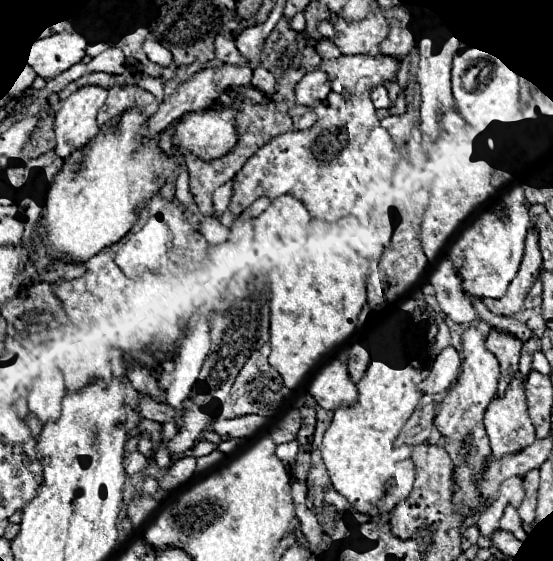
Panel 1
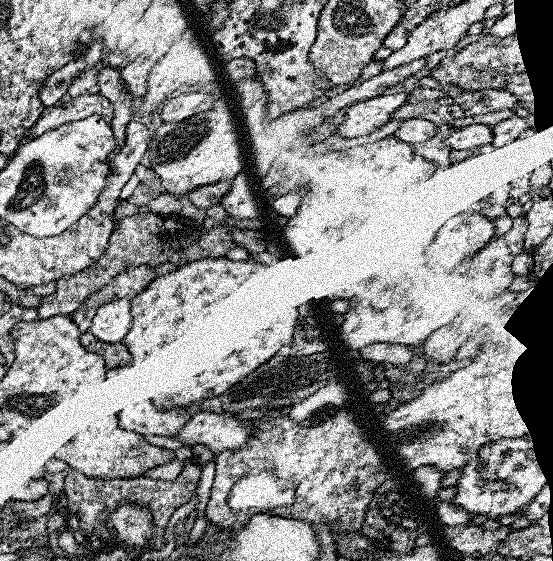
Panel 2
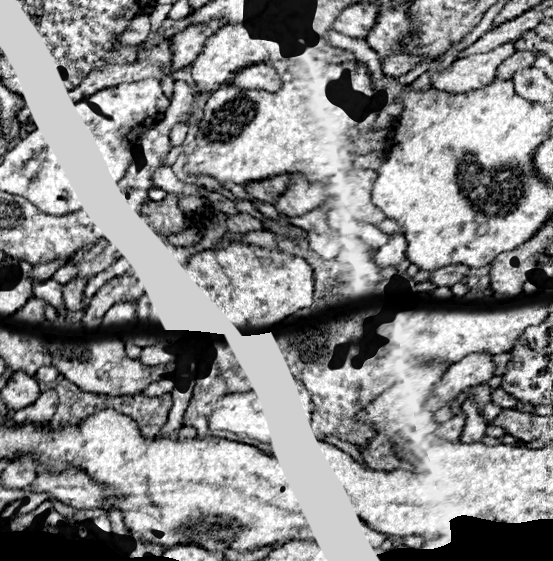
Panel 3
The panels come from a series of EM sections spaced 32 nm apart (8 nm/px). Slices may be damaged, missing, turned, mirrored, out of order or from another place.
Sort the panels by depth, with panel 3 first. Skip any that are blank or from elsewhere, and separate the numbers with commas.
3, 1, 2

